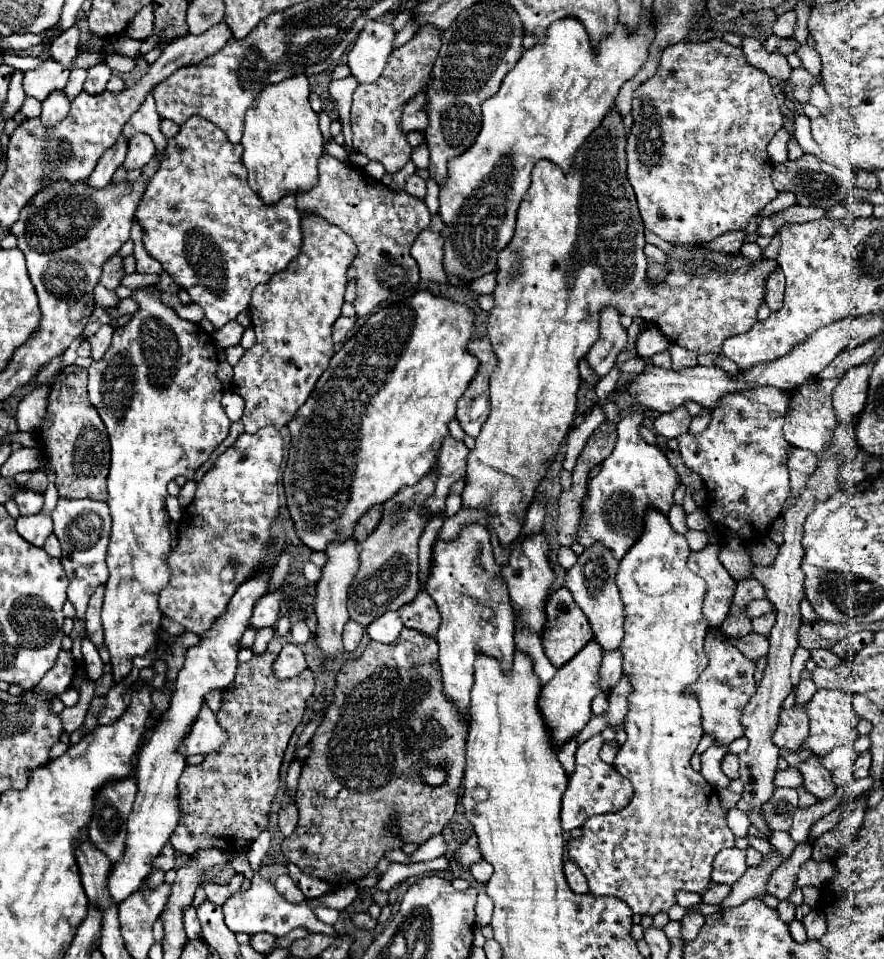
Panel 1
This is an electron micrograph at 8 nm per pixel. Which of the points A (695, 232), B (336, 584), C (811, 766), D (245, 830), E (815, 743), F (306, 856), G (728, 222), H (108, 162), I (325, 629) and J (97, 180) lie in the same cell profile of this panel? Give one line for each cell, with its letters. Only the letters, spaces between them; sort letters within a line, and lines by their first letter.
A G
B I
C
D
E
F
H J

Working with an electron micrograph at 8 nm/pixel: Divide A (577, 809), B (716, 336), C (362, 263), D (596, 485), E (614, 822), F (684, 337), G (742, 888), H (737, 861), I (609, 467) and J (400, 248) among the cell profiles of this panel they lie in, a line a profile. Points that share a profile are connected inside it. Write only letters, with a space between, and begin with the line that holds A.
A
B F
C J
D I
E
G
H

